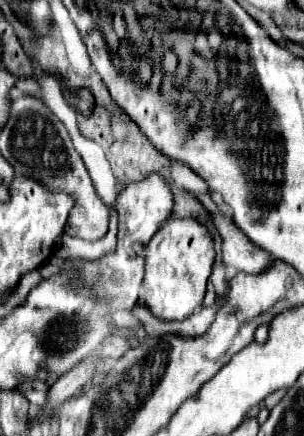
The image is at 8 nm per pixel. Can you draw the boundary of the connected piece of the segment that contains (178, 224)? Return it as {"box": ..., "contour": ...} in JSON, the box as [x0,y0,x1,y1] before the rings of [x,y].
{"box":[141,219,215,321],"contour":[[[169,219],[143,249],[145,275],[141,301],[153,317],[163,321],[183,321],[201,307],[207,279],[211,275],[215,251],[213,239],[205,225],[197,219]]]}

